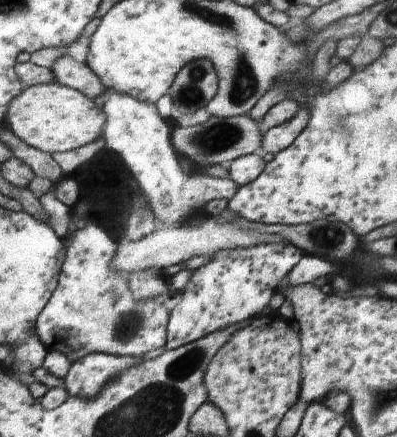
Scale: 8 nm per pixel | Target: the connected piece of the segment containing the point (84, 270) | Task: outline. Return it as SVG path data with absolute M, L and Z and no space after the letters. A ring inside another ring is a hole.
M89 217L85 227L73 233L71 245L66 249L66 257L59 273L57 287L55 287L51 299L41 309L34 327L34 331L38 333L47 352L63 353L73 364L89 353L143 358L145 353L165 345L170 315L170 311L163 304L166 296L161 295L161 297L141 299L141 301L133 299L127 275L121 275L119 271L115 271L111 267L111 261L115 257L115 249L118 245L104 228L97 225L96 220Z

